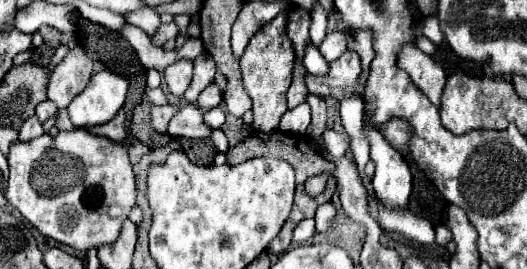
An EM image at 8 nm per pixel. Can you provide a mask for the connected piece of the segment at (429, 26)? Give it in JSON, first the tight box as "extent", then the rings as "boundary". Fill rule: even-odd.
{"extent":[422,16,444,44],"boundary":[[[428,16],[428,21],[423,21],[422,23],[422,34],[428,38],[428,40],[432,40],[434,44],[440,44],[442,40],[444,40],[444,34],[440,32],[440,28],[438,28],[438,19],[434,16]]]}

